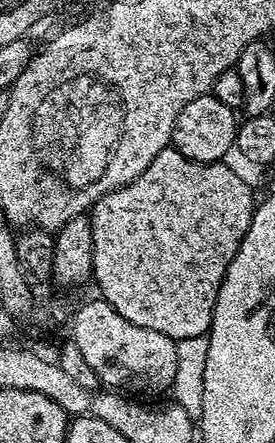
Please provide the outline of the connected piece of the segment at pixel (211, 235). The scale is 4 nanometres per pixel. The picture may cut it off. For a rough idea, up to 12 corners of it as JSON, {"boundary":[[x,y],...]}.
{"boundary":[[160,151],[88,214],[124,320],[209,331],[256,197]]}

